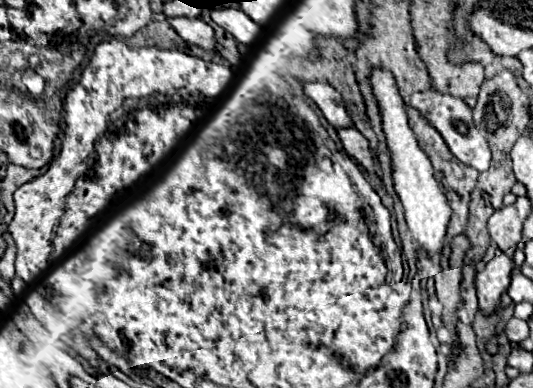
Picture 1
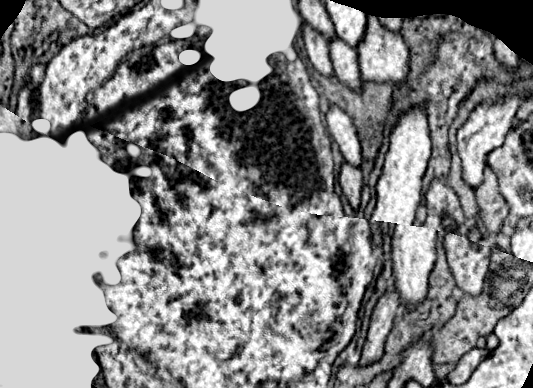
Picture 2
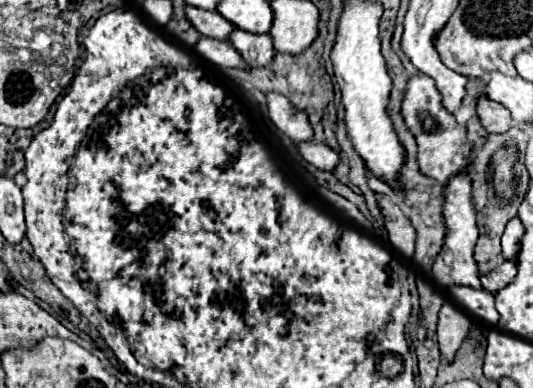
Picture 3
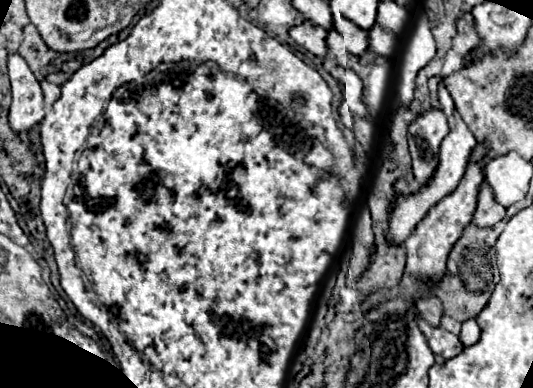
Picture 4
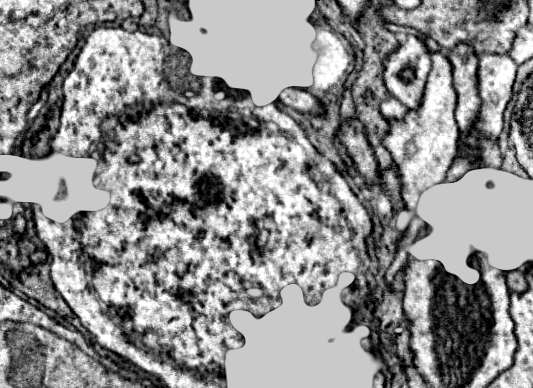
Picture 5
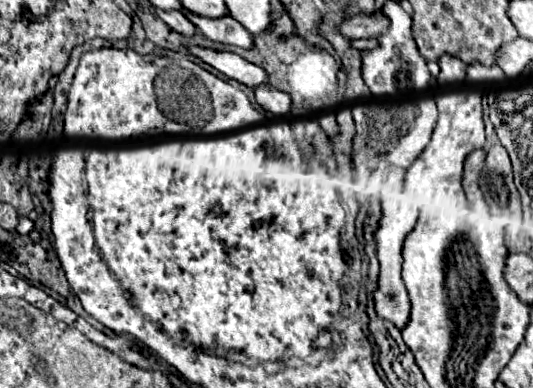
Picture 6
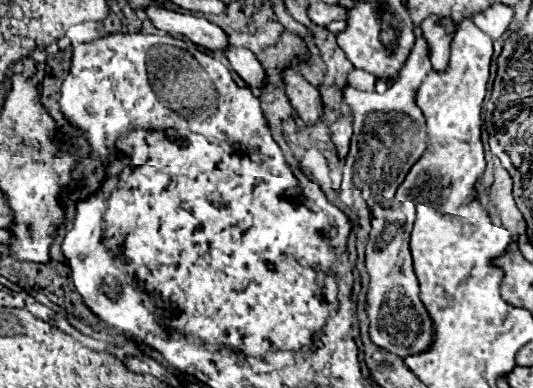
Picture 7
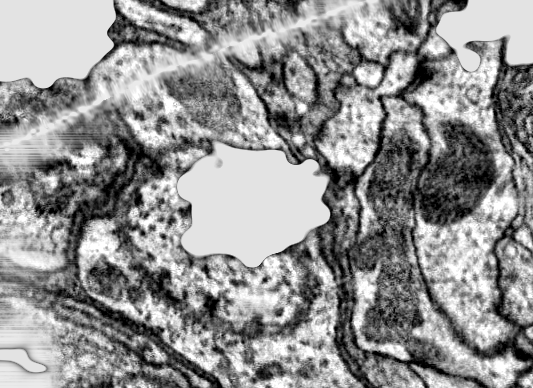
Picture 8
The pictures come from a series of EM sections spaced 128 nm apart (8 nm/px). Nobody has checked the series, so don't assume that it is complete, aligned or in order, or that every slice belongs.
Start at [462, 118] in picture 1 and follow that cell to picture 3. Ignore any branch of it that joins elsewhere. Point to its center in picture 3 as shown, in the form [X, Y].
[442, 150]

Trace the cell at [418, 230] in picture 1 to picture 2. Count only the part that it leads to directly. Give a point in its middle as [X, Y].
[398, 194]

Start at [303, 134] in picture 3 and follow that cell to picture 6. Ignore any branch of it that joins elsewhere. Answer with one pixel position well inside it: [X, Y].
[229, 65]

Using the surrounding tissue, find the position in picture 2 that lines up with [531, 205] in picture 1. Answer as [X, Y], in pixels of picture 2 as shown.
[501, 358]

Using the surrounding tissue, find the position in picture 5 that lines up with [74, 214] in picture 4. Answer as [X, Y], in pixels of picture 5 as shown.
[89, 284]

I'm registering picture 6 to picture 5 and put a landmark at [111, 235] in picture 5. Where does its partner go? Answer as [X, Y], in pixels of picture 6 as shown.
[116, 217]

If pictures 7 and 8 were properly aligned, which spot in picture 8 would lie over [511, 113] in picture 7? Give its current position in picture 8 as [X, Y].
[529, 112]

